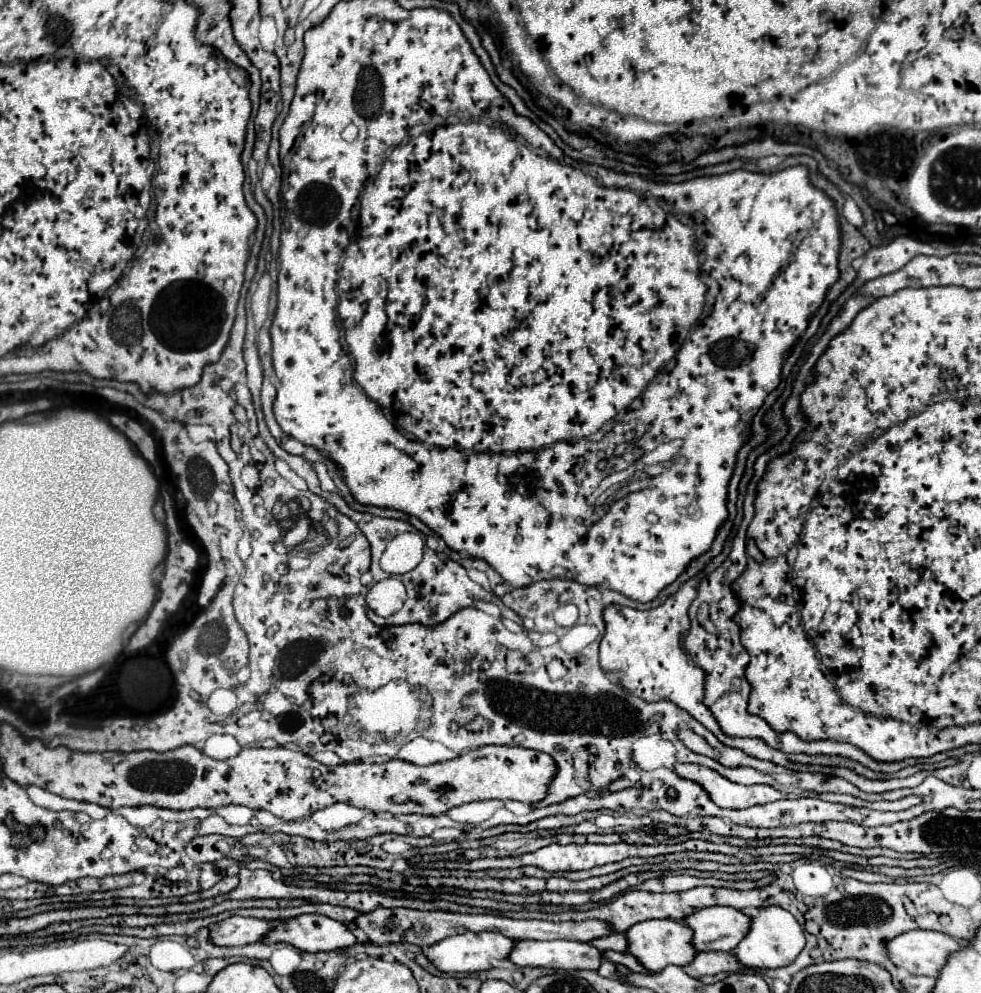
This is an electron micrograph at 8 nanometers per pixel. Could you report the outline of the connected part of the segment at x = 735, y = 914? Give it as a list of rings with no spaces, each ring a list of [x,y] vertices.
[[[703,907],[687,915],[683,923],[693,929],[691,943],[697,951],[733,951],[743,933],[747,933],[747,915],[733,907]]]

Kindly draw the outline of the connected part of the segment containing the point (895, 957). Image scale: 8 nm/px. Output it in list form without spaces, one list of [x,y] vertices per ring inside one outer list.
[[[905,931],[885,943],[887,955],[895,967],[913,975],[935,977],[947,961],[947,953],[961,949],[963,943],[955,937],[935,931]]]

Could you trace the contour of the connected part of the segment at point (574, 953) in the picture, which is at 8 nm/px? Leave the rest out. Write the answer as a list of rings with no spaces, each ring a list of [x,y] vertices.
[[[521,939],[515,941],[509,957],[517,967],[551,967],[551,969],[593,969],[601,965],[601,951],[589,943],[579,941],[533,941]]]

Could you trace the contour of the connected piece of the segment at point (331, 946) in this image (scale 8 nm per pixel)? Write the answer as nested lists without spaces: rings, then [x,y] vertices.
[[[299,915],[275,923],[261,943],[287,943],[299,951],[335,951],[357,943],[355,935],[339,921],[325,915]]]

